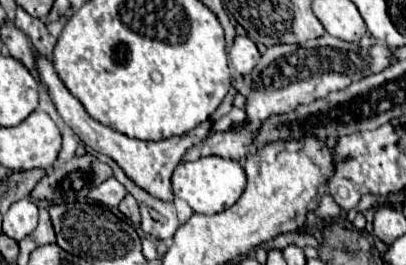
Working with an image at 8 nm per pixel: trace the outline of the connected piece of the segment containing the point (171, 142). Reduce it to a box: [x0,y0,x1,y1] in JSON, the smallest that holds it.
[35,56,211,202]

